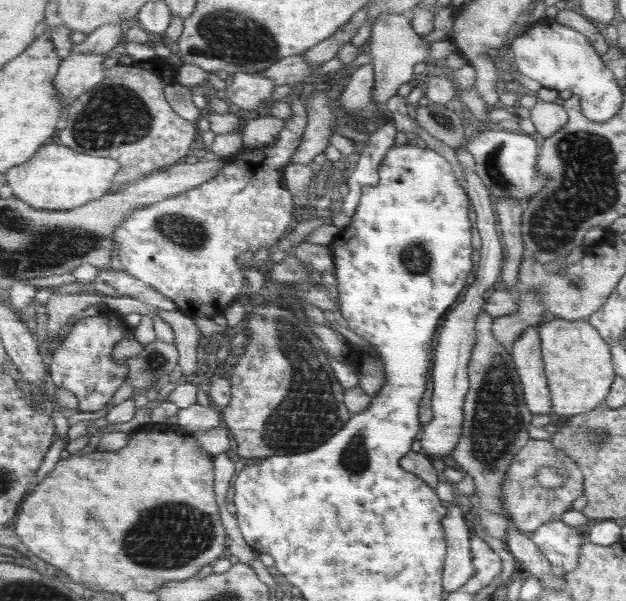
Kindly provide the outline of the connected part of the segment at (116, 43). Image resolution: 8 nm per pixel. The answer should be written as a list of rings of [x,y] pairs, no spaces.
[[[107,24],[90,32],[80,44],[72,46],[72,54],[76,52],[93,52],[112,54],[119,51],[123,44],[123,32],[120,24]]]

